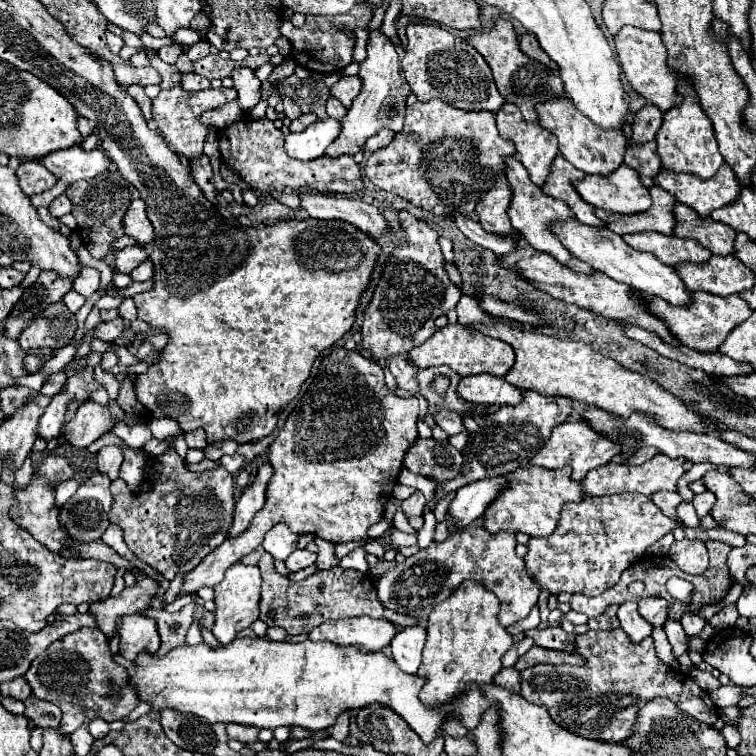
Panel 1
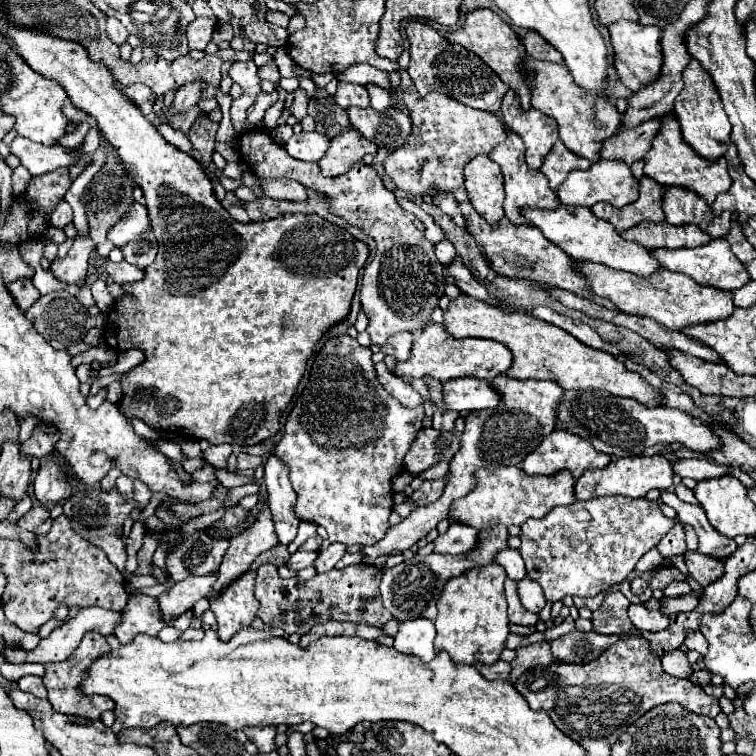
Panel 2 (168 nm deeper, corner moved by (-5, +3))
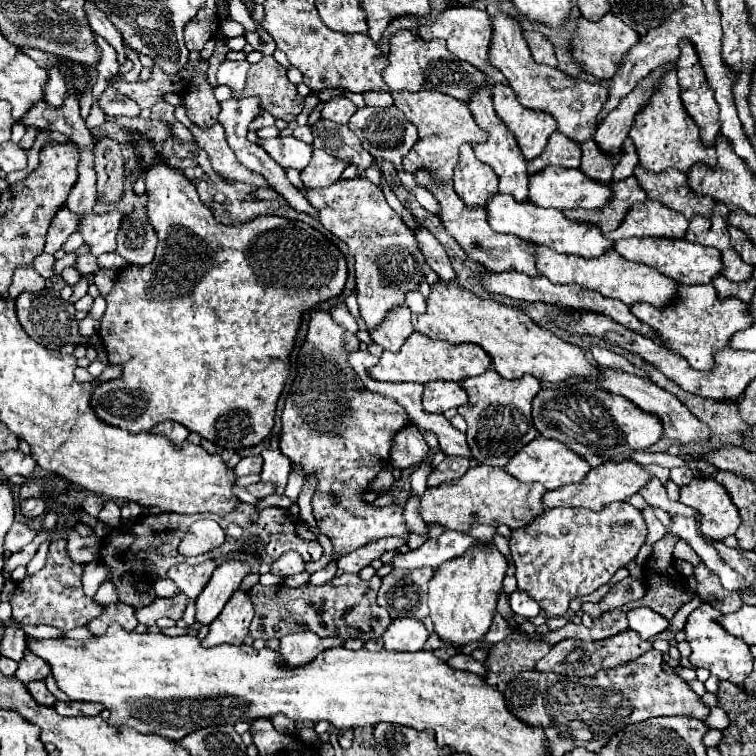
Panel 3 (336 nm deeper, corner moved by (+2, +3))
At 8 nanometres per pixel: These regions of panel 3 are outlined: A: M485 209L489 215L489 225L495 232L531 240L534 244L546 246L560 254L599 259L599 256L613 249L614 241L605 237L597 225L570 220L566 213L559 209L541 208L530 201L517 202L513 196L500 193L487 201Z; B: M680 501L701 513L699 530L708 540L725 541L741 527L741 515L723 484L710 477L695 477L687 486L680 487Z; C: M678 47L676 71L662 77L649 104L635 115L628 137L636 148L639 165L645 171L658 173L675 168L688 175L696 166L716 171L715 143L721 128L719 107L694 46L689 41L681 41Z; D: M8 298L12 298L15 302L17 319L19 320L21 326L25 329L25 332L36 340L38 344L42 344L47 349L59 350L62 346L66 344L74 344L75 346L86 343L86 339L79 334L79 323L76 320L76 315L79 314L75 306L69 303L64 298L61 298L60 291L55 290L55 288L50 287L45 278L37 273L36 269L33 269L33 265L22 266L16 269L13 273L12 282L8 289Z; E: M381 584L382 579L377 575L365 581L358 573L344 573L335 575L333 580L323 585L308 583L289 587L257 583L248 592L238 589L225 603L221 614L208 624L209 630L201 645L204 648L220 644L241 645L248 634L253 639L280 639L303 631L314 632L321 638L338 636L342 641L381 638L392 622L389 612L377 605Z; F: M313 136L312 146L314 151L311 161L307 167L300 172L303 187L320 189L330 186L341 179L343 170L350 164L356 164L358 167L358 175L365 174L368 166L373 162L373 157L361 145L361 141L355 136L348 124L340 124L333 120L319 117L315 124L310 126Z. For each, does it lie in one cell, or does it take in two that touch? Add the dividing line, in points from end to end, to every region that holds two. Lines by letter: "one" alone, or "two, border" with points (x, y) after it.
A: one
B: one
C: two, border (676, 71), (682, 106), (697, 127), (699, 139), (706, 146), (714, 147)
D: two, border (47, 284), (37, 292), (23, 291), (13, 300)
E: two, border (248, 591), (254, 609), (253, 617), (249, 624), (250, 633)
F: two, border (314, 149), (322, 148), (350, 163)

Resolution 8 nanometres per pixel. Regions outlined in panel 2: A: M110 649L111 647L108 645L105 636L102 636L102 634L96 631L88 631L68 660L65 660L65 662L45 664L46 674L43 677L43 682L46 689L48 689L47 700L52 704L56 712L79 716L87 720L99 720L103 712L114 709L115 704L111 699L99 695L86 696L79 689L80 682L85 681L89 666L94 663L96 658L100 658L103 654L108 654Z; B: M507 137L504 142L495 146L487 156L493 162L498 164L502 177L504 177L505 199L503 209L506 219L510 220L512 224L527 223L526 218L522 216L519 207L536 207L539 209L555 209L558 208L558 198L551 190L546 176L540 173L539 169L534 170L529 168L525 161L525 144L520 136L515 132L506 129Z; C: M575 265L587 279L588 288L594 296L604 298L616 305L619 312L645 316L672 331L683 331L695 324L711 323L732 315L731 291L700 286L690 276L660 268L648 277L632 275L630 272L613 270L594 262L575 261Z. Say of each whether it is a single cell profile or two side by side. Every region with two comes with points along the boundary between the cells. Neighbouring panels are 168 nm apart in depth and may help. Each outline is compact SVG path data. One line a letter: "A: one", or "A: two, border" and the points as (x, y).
A: one
B: one
C: one

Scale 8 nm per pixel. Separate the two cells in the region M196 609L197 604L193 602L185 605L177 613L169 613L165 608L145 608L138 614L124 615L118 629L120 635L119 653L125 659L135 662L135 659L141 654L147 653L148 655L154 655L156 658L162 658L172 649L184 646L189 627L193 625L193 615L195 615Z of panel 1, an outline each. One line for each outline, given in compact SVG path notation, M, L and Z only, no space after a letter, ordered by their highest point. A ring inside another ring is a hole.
M189 603L185 605L180 611L169 613L164 609L145 608L139 611L142 617L152 618L157 622L157 630L160 636L159 650L155 652L156 658L162 658L167 655L172 649L184 646L186 644L185 638L189 627L193 625L193 615L197 604Z
M127 614L122 617L119 627L119 653L125 659L135 662L141 654L154 655L159 650L160 636L157 622L139 614Z

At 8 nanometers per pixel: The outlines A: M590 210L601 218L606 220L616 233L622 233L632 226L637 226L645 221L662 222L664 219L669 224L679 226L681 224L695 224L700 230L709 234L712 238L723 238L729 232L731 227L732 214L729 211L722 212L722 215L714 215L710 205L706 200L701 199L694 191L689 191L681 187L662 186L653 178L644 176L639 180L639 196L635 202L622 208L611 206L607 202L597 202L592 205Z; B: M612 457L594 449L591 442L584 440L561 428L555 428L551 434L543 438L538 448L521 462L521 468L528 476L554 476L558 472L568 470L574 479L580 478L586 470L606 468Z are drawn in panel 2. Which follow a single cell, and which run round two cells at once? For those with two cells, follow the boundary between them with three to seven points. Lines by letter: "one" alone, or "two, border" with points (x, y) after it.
A: two, border (665, 186), (662, 189), (661, 195), (661, 210), (665, 219)
B: one

